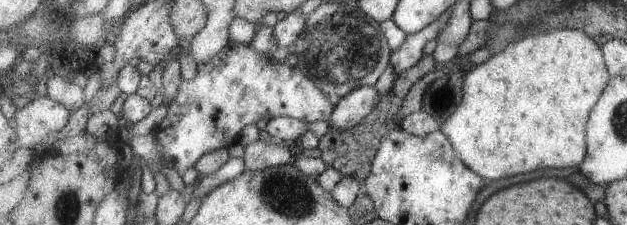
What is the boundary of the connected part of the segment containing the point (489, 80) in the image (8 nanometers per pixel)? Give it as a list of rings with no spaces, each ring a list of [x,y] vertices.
[[[573,28],[546,31],[544,34],[534,34],[527,38],[510,43],[504,50],[490,56],[485,63],[470,68],[465,76],[464,98],[460,108],[446,123],[441,125],[441,130],[452,141],[455,151],[468,168],[487,181],[502,179],[502,177],[514,177],[514,175],[526,175],[526,173],[538,173],[542,169],[572,169],[581,167],[587,159],[587,124],[588,117],[592,114],[592,107],[599,103],[604,89],[611,82],[611,73],[608,71],[607,60],[604,57],[603,47],[600,46],[587,32]]]

